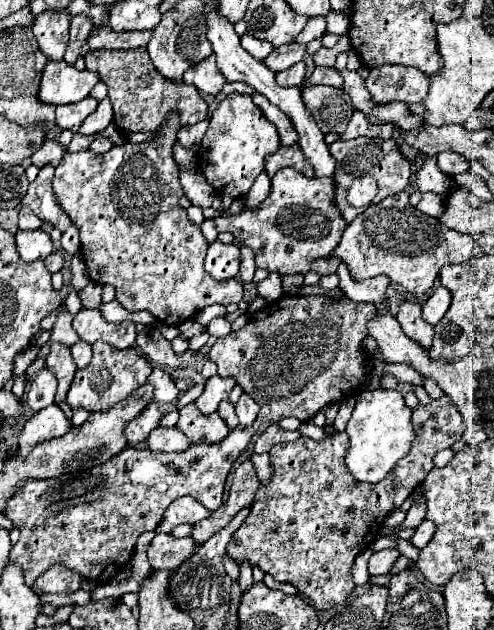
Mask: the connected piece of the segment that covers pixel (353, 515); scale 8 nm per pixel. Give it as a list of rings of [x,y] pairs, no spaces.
[[[445,396],[431,400],[431,404],[427,406],[419,404],[411,414],[411,424],[415,430],[415,440],[413,448],[409,450],[409,456],[405,456],[405,460],[401,460],[401,464],[397,464],[397,468],[393,468],[393,472],[389,472],[389,476],[377,484],[355,482],[353,474],[345,468],[343,456],[349,442],[345,432],[327,434],[319,442],[311,438],[301,438],[293,444],[275,444],[269,452],[271,464],[275,468],[273,480],[267,486],[259,486],[257,496],[251,504],[251,512],[247,520],[239,526],[239,530],[233,534],[227,546],[227,554],[235,562],[249,560],[251,564],[257,564],[263,572],[269,572],[277,582],[291,582],[319,610],[331,610],[335,606],[345,604],[355,588],[349,576],[355,556],[377,538],[385,516],[401,508],[401,504],[413,494],[413,490],[421,486],[425,474],[433,468],[433,456],[439,450],[445,450],[453,442],[461,440],[463,432],[467,430],[461,412],[449,400],[445,400]]]

